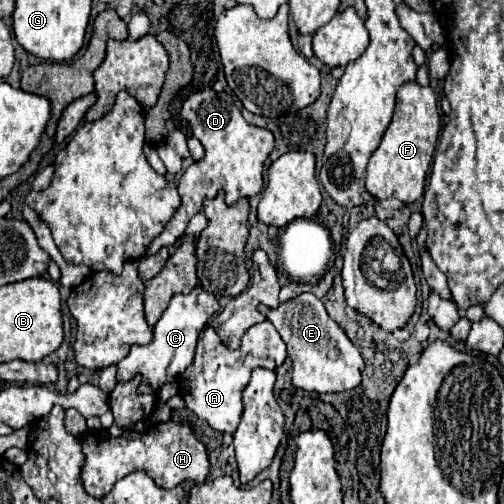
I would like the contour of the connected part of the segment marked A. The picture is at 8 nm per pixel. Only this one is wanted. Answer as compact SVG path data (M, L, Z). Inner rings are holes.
M264 320L250 327L242 338L242 348L240 350L230 350L226 348L220 340L218 334L206 326L200 332L198 348L194 362L186 368L186 372L178 378L178 388L184 396L186 406L204 422L208 422L214 430L218 432L234 432L240 424L242 416L242 390L246 388L250 380L250 372L254 368L268 368L276 370L287 358L286 346L272 326L272 322ZM268 352L268 356L262 356Z

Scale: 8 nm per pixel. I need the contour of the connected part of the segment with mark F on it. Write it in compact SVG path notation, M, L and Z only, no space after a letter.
M408 82L400 88L396 98L396 110L390 126L386 128L378 148L370 156L366 170L366 190L376 200L396 198L404 204L420 200L426 186L426 176L432 164L440 132L440 114L432 88L422 88L416 82Z

